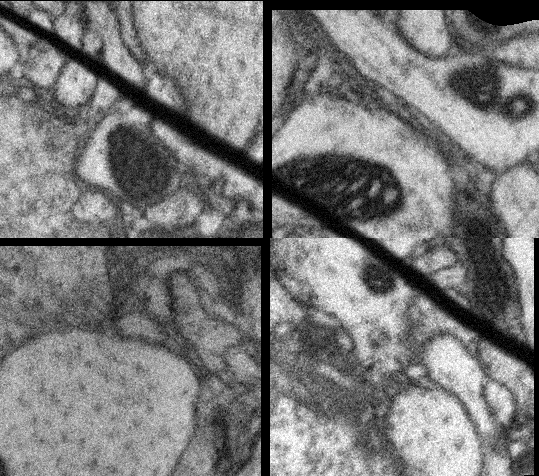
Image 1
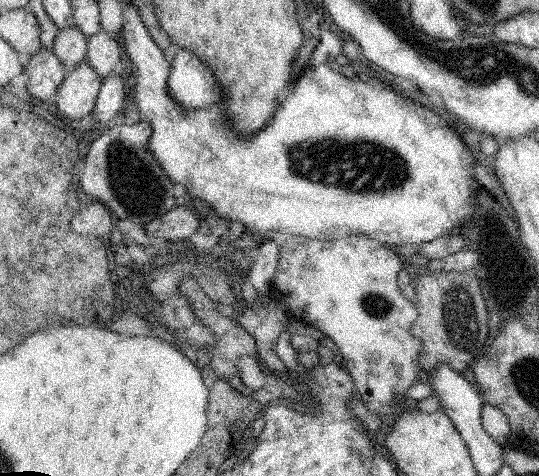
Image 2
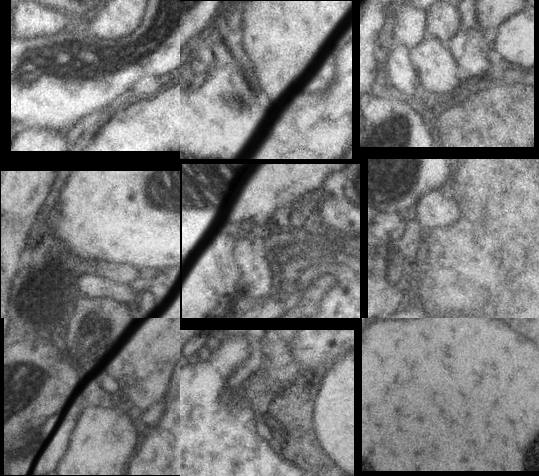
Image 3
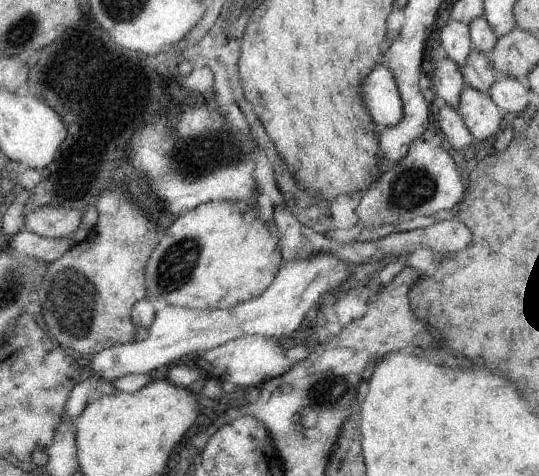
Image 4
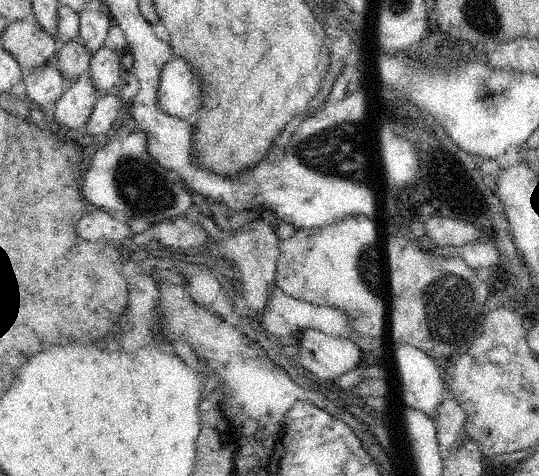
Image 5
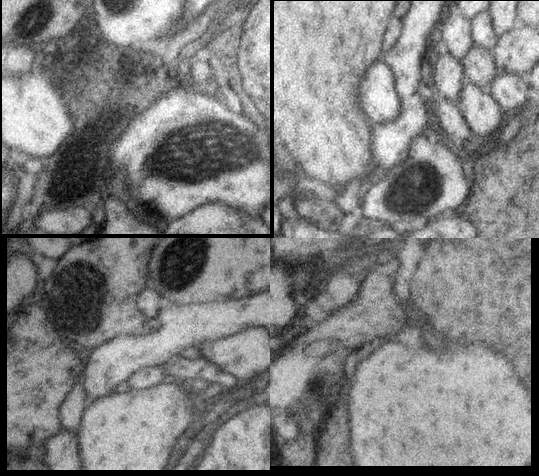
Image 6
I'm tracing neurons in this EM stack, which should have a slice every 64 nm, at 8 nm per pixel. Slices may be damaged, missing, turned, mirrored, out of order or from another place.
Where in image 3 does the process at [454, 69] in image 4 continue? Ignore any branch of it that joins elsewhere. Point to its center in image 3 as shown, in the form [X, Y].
[410, 24]

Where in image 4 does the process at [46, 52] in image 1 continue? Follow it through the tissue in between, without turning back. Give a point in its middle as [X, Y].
[507, 93]

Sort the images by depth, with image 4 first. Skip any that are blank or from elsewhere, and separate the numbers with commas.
4, 6, 5, 1, 2, 3

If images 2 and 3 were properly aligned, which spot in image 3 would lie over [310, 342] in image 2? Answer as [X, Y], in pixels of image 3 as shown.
[209, 346]

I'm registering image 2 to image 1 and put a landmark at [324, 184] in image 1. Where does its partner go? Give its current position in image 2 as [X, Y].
[332, 159]

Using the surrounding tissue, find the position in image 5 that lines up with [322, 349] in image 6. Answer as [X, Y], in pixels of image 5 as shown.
[224, 358]

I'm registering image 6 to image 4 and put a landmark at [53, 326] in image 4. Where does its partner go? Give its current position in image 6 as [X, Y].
[59, 320]

